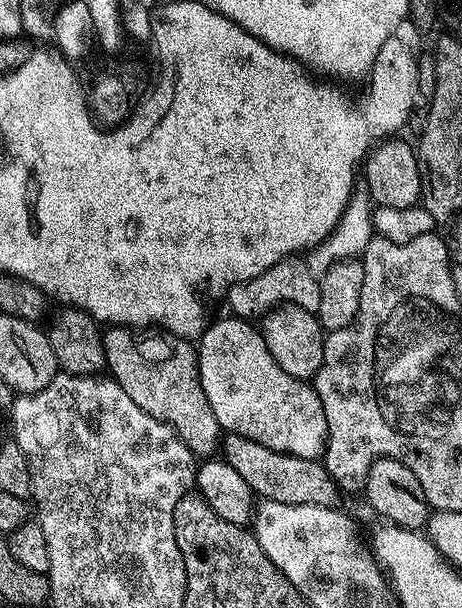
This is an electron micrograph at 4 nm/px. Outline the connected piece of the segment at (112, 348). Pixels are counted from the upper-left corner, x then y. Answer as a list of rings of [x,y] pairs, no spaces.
[[[112,325],[103,334],[103,347],[110,377],[125,388],[125,396],[149,416],[166,422],[196,456],[211,456],[220,449],[221,431],[213,408],[201,388],[199,356],[188,339],[166,332],[136,332],[126,326]]]

